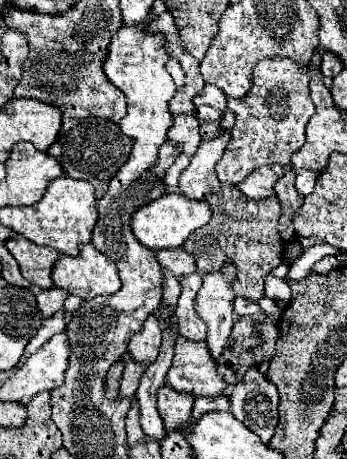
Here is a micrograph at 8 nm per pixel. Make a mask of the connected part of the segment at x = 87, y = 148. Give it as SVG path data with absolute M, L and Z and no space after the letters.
M86 117L86 119L62 119L60 133L56 137L56 143L48 147L48 155L54 159L60 159L60 165L64 169L64 175L72 179L84 179L94 185L96 199L104 197L108 191L108 183L118 173L118 169L126 163L130 151L132 151L134 139L124 135L118 127L118 123L110 119L100 117Z

